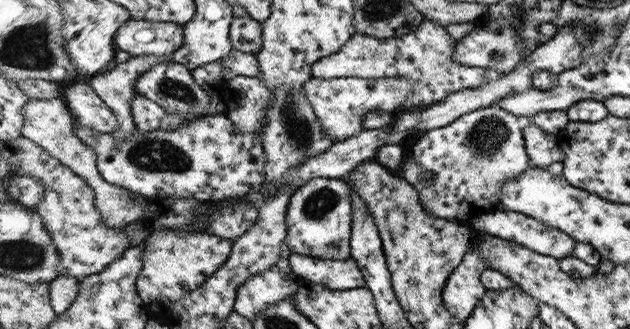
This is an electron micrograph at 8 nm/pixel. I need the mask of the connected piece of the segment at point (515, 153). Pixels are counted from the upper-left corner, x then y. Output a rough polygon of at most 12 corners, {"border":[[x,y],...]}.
{"border":[[496,105],[418,134],[430,215],[473,226],[534,168]]}

